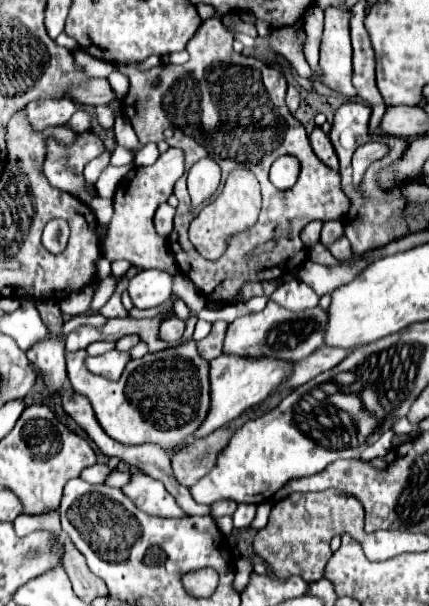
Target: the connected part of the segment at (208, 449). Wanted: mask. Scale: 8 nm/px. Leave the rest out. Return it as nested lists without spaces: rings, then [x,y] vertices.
[[[223,426],[209,436],[193,438],[185,448],[181,448],[173,456],[173,474],[183,486],[193,486],[201,476],[209,474],[211,468],[217,464],[219,452],[229,444],[233,436],[233,428]]]

